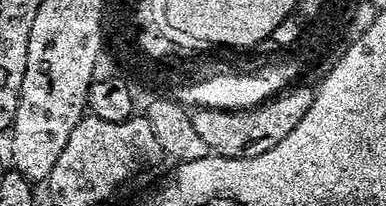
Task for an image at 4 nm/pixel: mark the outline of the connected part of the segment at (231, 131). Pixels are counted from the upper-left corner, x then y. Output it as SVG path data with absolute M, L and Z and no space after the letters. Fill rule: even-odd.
M300 84L284 88L276 96L248 109L193 108L191 115L194 128L205 141L209 154L218 157L253 157L262 155L262 151L270 151L274 143L282 143L282 139L286 139L286 135L298 127L306 111L310 111L313 86Z

